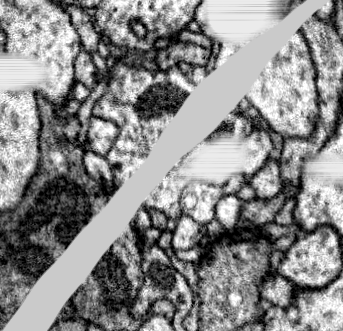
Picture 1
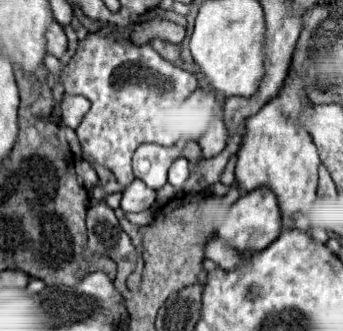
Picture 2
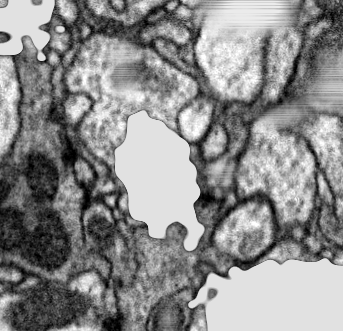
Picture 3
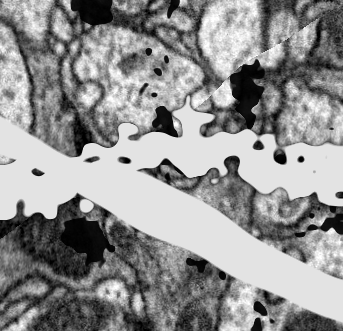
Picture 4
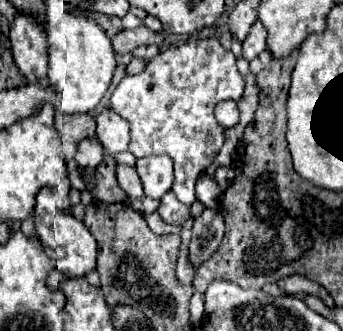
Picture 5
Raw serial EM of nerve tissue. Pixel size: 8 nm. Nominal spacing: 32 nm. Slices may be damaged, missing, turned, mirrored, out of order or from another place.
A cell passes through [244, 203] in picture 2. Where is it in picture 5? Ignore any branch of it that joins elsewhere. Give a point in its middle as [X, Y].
[62, 243]

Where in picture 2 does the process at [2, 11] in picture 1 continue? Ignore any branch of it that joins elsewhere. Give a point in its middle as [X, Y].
[12, 10]

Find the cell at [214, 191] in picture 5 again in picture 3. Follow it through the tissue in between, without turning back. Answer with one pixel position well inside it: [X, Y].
[105, 186]

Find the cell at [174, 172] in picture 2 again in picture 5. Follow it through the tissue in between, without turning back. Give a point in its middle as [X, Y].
[127, 180]

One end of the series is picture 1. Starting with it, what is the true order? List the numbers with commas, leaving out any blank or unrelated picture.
1, 2, 3, 4, 5

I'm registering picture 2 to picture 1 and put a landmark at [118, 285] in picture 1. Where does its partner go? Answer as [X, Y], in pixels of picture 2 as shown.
[61, 240]

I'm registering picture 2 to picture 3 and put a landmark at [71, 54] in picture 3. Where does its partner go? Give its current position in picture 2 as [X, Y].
[67, 56]

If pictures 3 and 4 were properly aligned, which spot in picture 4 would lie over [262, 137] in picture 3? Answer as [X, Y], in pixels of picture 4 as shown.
[296, 97]

